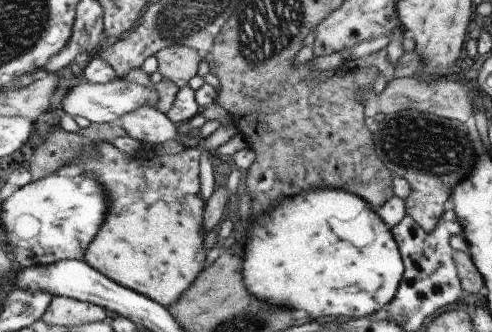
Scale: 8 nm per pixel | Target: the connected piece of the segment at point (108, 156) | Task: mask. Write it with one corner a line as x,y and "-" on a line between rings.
235,125
218,127
207,140
198,142
196,148
185,148
184,152
174,155
157,155
155,158
140,156
139,151
124,153
119,151
111,141
105,139
91,140
93,150
85,152
83,147
79,150
76,159
66,162
62,171
73,175
88,175
92,177
104,191
104,196
109,200
109,210
105,214
101,228
97,230
87,248
83,251
83,260
105,275
109,280
133,292
142,294
167,307
173,304
173,300
193,282
193,278
201,272
205,250
201,244
201,221
204,201
199,193
199,153
203,149
214,152
223,142
227,142
238,130

